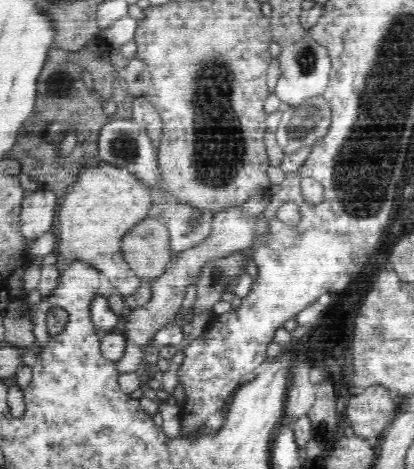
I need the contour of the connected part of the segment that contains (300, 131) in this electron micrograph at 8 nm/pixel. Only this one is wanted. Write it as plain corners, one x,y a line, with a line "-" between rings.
315,94
297,103
288,105
282,112
281,126
275,133
279,146
284,153
294,154
304,146
313,146
323,139
331,128
332,110
323,94

